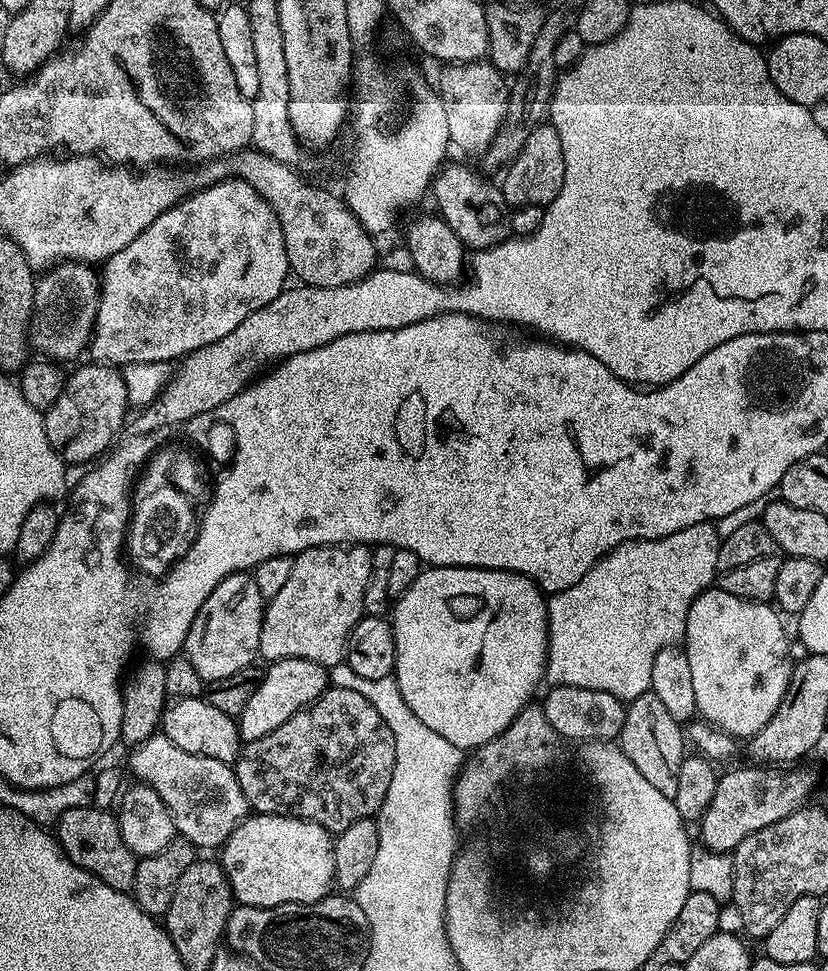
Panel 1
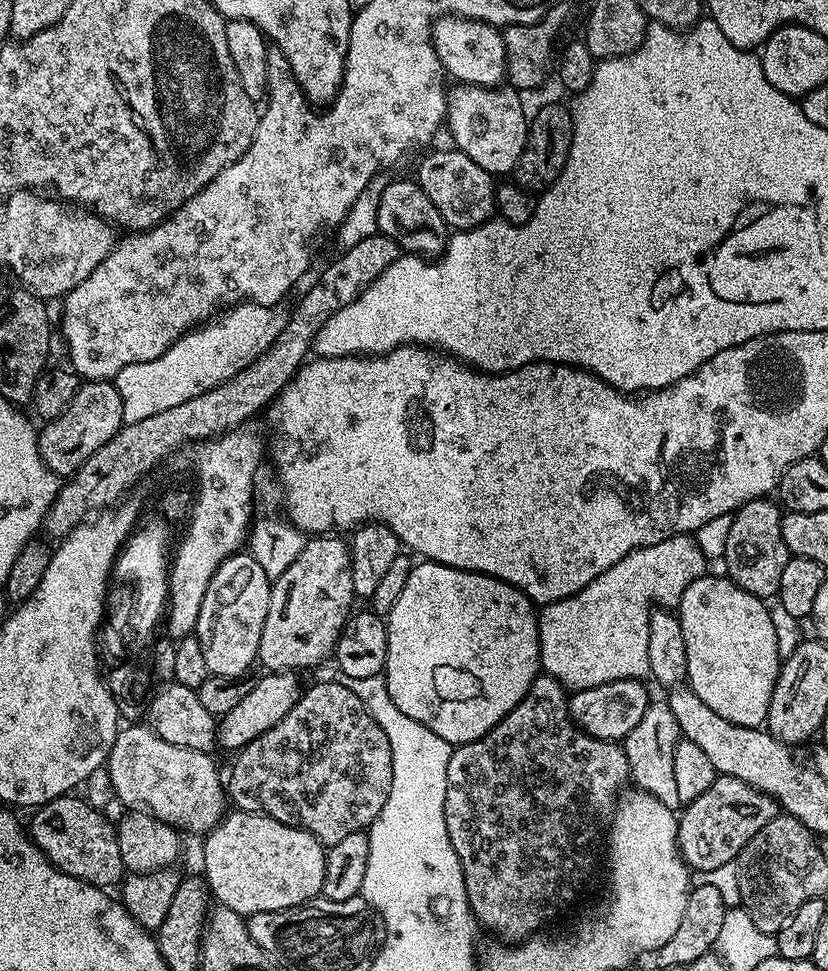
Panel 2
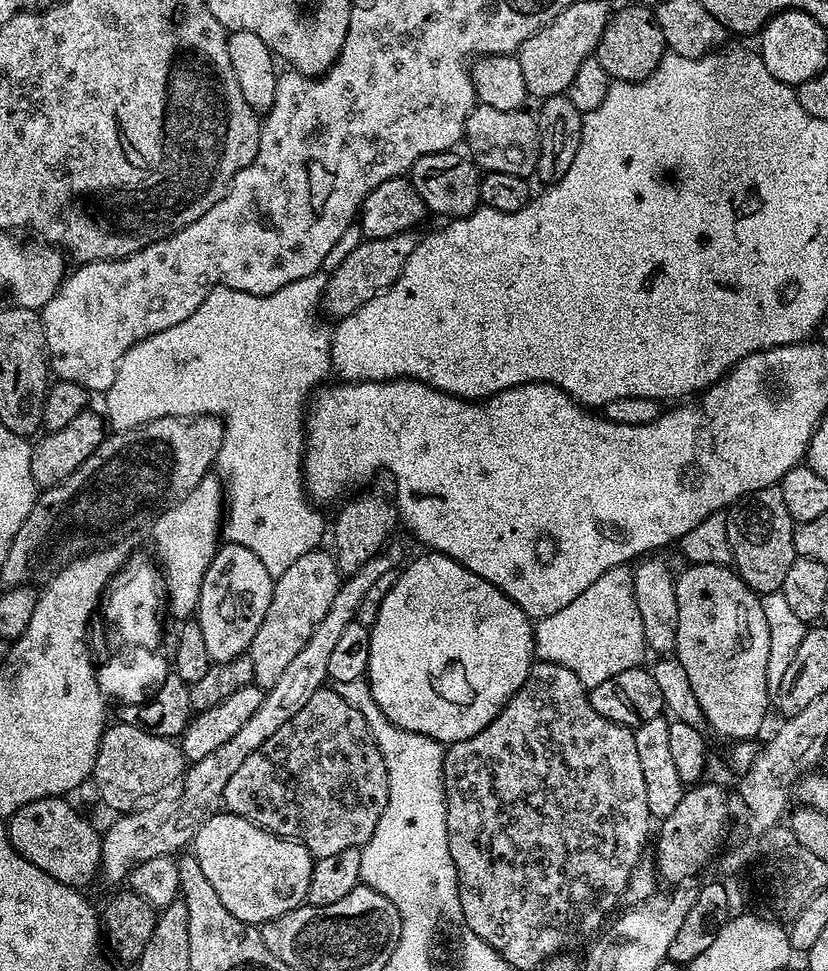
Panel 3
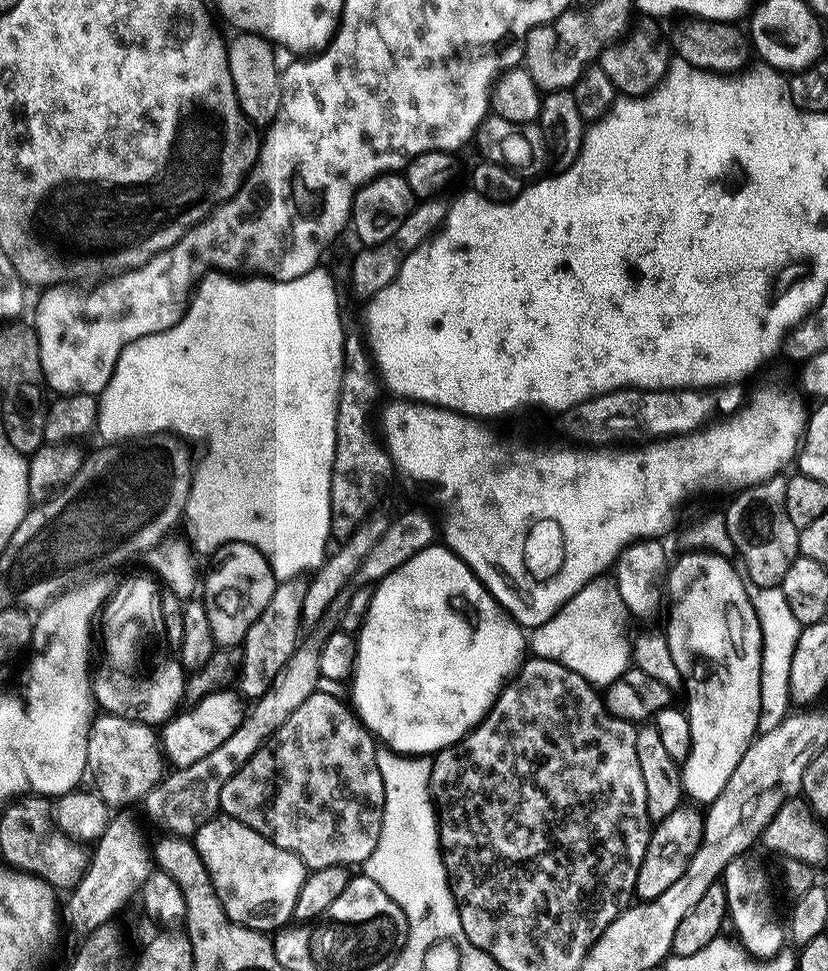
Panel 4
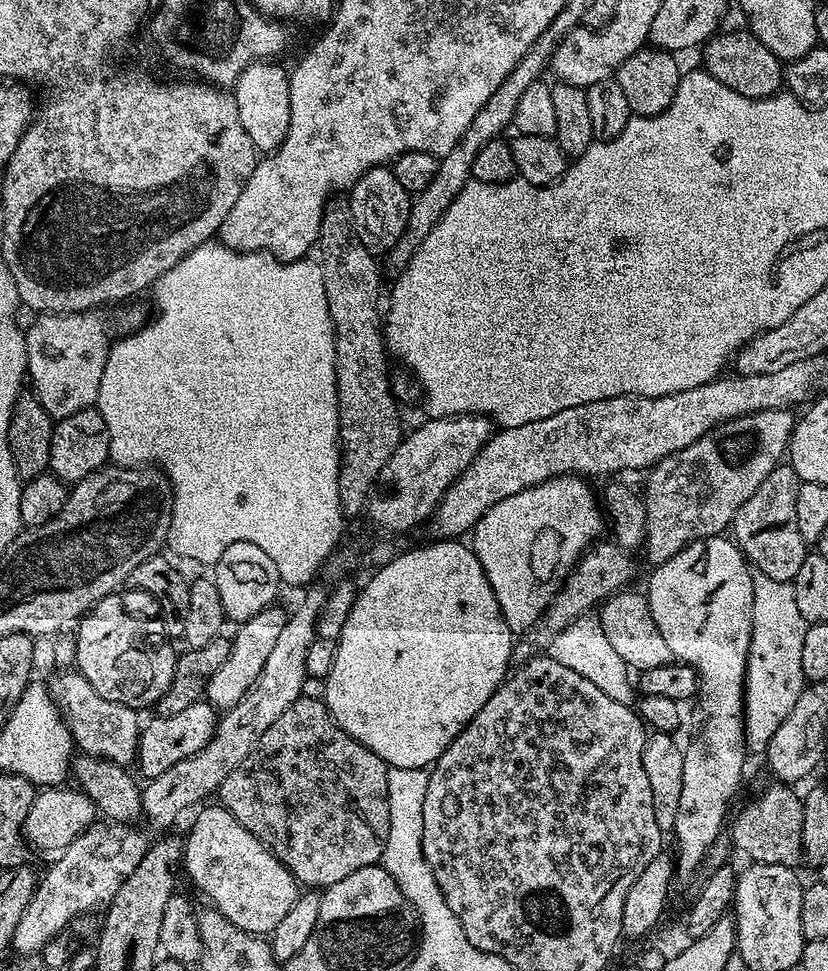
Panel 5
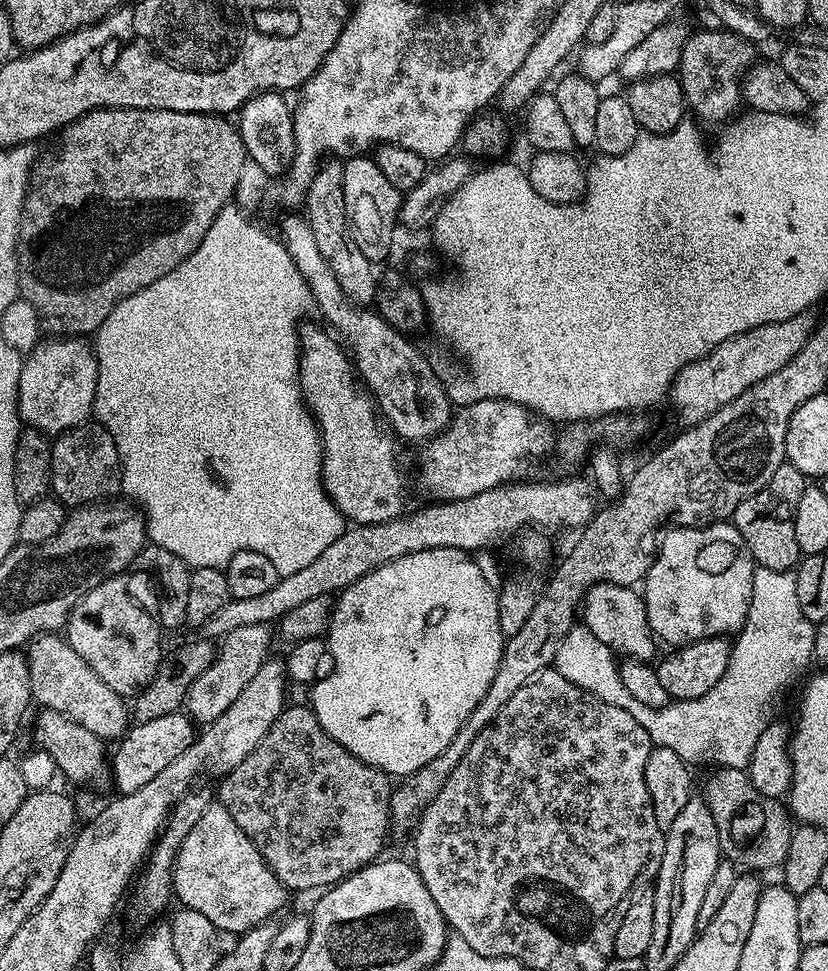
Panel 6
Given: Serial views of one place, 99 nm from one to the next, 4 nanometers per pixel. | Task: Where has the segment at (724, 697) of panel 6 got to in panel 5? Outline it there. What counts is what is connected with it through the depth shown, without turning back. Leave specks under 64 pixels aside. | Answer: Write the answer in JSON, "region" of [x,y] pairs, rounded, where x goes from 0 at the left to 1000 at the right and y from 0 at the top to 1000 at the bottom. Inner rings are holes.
{"region":[[[906,584],[908,596],[908,656],[906,657],[906,669],[903,670],[903,689],[899,699],[899,764],[905,775],[926,775],[930,760],[935,760],[935,754],[940,748],[944,748],[949,737],[964,723],[964,715],[973,708],[971,691],[969,690],[969,663],[973,661],[973,653],[978,644],[969,636],[964,628],[964,616],[959,616],[959,608],[953,599],[938,599],[936,595],[929,595],[920,591],[920,587]]]}

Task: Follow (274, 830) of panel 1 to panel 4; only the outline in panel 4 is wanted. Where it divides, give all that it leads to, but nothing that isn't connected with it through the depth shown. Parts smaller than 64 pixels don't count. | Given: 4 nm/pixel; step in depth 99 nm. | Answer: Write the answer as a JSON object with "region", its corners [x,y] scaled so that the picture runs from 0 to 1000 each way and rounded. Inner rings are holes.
{"region":[[[269,838],[248,844],[234,858],[234,868],[281,952],[329,962],[353,947],[355,929],[360,929],[360,917],[365,917],[370,895],[350,875],[331,871],[331,867],[312,859],[312,855],[302,855],[302,851]]]}

